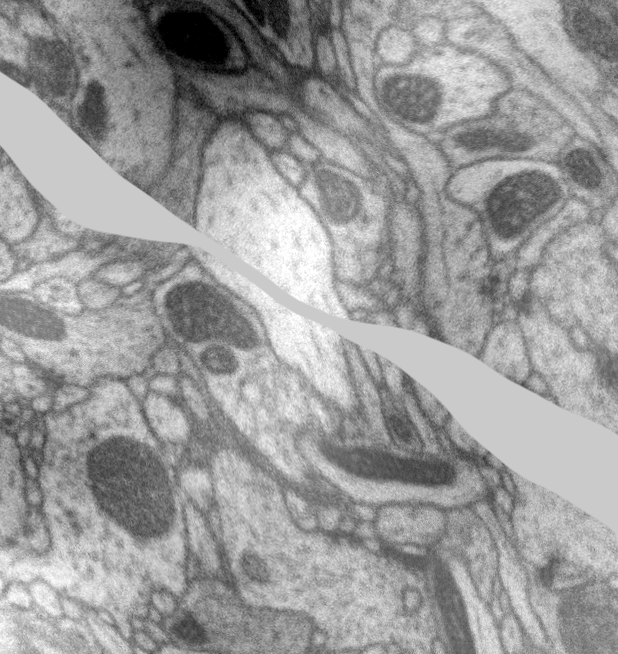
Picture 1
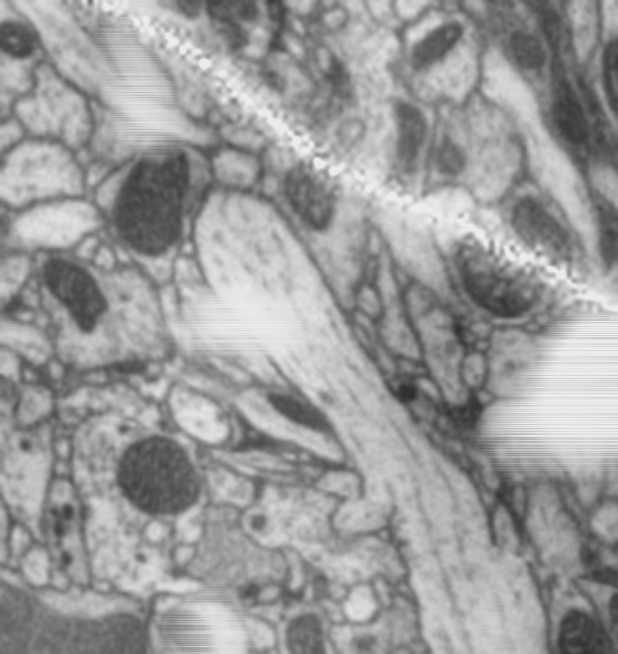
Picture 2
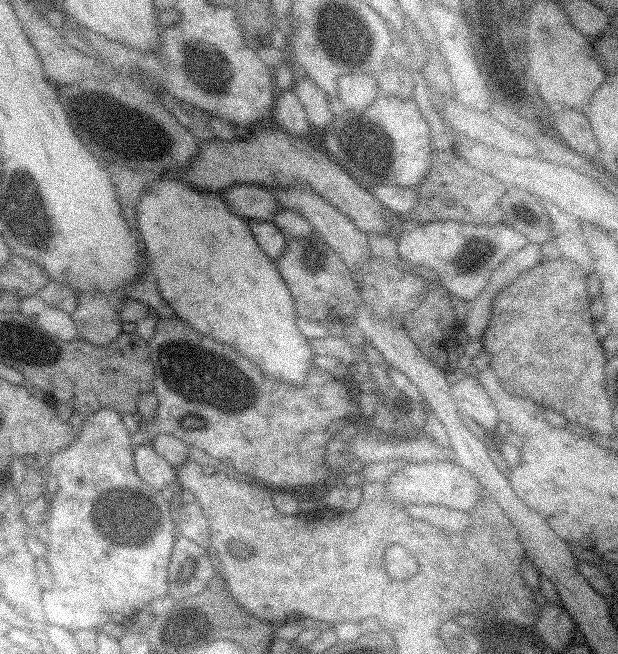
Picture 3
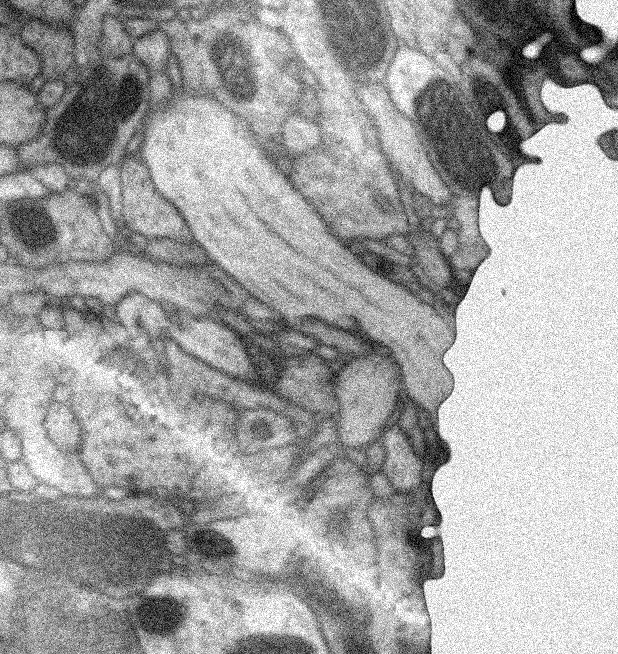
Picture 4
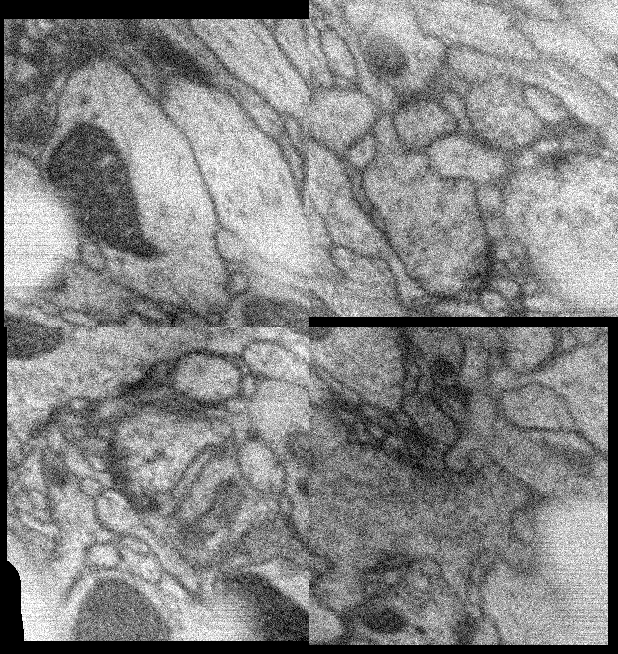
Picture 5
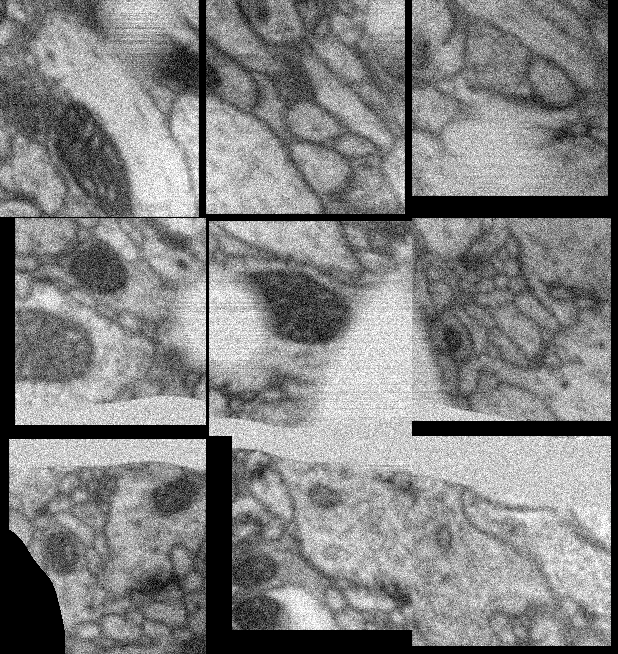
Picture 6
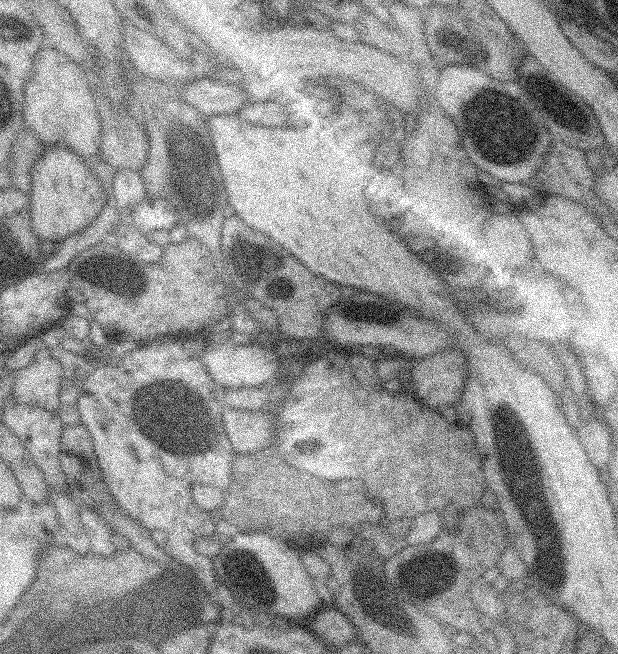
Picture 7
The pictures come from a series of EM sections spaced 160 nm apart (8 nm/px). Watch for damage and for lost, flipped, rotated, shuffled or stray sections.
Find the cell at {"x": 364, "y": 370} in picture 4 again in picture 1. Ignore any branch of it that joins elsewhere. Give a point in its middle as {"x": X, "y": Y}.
{"x": 421, "y": 527}

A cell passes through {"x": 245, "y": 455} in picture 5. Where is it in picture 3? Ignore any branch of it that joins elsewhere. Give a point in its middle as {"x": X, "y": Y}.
{"x": 192, "y": 523}

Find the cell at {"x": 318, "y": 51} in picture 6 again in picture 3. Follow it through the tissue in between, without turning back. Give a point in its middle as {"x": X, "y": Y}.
{"x": 291, "y": 116}

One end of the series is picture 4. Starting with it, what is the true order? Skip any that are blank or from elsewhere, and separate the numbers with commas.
4, 2, 7, 1, 3, 6, 5

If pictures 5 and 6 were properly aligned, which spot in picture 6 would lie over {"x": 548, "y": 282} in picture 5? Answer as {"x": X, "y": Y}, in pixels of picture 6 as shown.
{"x": 533, "y": 289}

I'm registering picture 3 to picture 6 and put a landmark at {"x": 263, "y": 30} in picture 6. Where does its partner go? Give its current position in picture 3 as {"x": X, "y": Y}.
{"x": 223, "y": 95}

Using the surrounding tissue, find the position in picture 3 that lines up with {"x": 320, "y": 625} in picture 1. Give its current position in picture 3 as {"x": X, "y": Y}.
{"x": 296, "y": 597}

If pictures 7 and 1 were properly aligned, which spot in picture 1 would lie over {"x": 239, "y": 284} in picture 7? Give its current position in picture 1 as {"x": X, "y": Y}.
{"x": 178, "y": 335}

